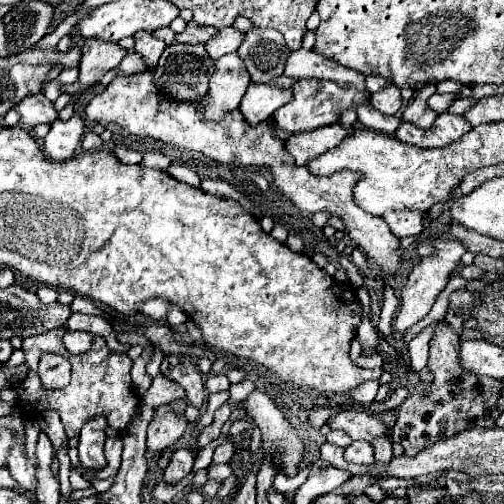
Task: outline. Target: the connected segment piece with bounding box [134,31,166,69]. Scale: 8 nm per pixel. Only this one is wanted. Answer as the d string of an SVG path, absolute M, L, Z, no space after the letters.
M138 31L134 37L136 37L134 49L136 49L140 55L144 55L146 65L152 69L152 67L158 63L162 51L166 49L166 43L164 43L162 39L156 39L150 31Z

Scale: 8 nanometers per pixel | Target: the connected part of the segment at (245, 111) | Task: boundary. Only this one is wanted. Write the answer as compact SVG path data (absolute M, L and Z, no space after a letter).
M250 83L242 103L240 103L240 111L244 115L244 119L248 121L248 125L256 127L258 123L264 123L272 117L272 113L282 107L284 103L288 103L292 99L292 91L290 89L280 89L280 87L268 87L268 85L258 85L258 83Z

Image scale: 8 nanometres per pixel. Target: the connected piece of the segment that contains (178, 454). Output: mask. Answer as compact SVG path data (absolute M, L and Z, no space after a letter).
M176 449L170 457L170 463L168 467L164 469L164 481L166 483L178 483L182 481L190 471L192 471L192 465L194 465L194 459L192 459L192 451L190 449Z

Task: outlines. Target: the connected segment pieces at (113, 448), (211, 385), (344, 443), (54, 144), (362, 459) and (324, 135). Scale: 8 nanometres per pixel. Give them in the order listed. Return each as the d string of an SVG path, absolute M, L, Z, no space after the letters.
M120 436L108 437L105 441L104 452L108 465L104 470L93 472L91 475L98 479L107 479L117 474L121 464L123 441Z
M210 373L208 379L206 379L206 389L208 389L208 393L224 391L224 389L228 389L228 387L230 387L230 381L228 381L228 377L226 377L224 373L218 373L218 375Z
M330 431L330 433L326 435L326 441L334 443L334 445L338 445L338 447L348 447L348 445L352 443L352 439L350 439L350 435L348 435L346 431Z
M74 115L70 121L56 119L50 125L48 135L44 137L44 143L42 143L44 155L56 163L70 159L76 153L76 147L84 135L84 127L86 125L78 115Z
M354 441L346 451L344 451L344 459L348 463L356 463L356 465L370 465L374 463L374 451L372 445L368 441Z
M336 123L308 133L294 133L284 143L286 143L286 151L294 157L294 161L298 165L306 165L312 157L318 157L322 155L322 151L336 147L350 133L352 133L350 129L344 129L340 123Z

